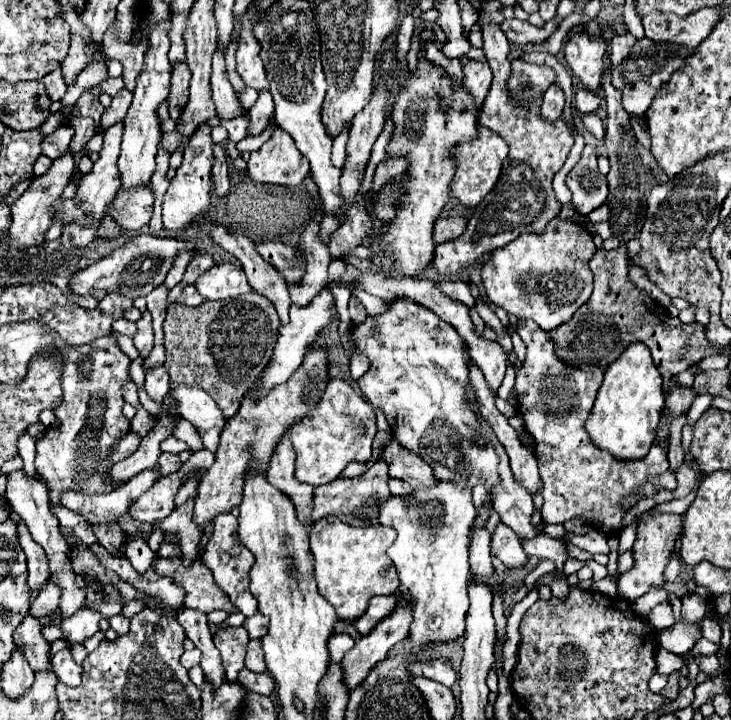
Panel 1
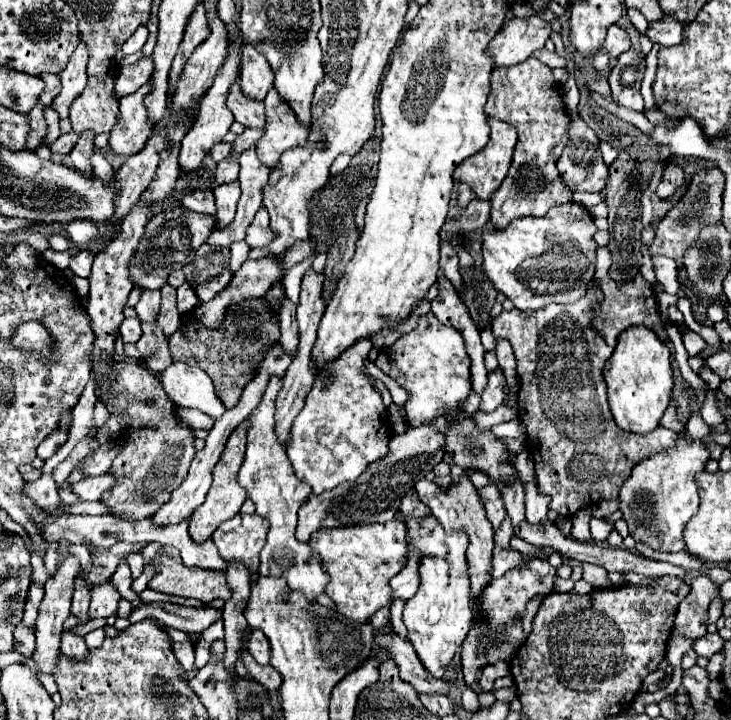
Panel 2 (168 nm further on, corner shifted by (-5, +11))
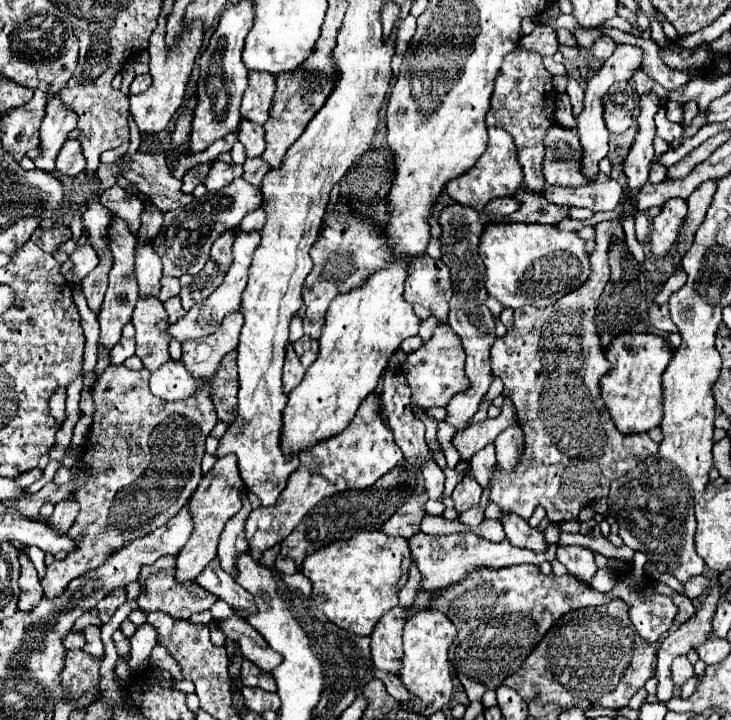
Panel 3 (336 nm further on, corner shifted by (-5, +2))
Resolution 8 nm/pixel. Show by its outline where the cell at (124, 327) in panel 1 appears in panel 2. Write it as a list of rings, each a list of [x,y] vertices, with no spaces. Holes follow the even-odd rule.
[[[125,318],[121,324],[123,342],[137,342],[141,338],[141,324],[137,318]]]

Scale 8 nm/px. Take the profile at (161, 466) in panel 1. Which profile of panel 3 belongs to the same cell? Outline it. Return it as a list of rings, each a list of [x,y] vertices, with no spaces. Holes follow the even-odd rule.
[[[235,311],[225,317],[217,333],[201,337],[201,341],[182,343],[180,361],[197,381],[197,393],[183,401],[165,403],[153,397],[147,369],[131,371],[119,365],[107,367],[99,377],[93,391],[95,415],[89,441],[83,447],[83,455],[69,467],[71,481],[75,481],[75,491],[69,499],[79,503],[79,515],[67,529],[67,535],[77,545],[63,561],[53,561],[47,567],[47,575],[41,581],[45,597],[57,597],[75,577],[99,567],[101,561],[131,541],[163,527],[193,495],[203,477],[201,457],[205,455],[205,437],[217,423],[209,383],[221,359],[237,349],[239,331],[241,313]]]

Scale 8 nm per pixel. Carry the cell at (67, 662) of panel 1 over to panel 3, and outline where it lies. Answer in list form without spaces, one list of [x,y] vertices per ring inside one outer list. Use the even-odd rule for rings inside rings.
[[[71,631],[71,633],[63,639],[63,645],[65,645],[65,649],[83,649],[85,637],[83,637],[81,631]]]

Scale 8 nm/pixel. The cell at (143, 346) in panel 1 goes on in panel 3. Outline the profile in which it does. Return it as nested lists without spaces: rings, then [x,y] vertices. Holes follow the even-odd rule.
[[[143,243],[137,247],[137,283],[139,295],[157,295],[161,281],[161,257],[153,251],[153,243]]]

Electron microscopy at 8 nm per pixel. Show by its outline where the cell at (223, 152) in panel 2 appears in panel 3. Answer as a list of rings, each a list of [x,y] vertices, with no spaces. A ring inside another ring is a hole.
[[[205,163],[205,165],[199,165],[199,169],[195,167],[195,169],[191,169],[191,171],[187,171],[185,173],[185,177],[183,177],[183,185],[181,185],[181,193],[191,193],[203,179],[205,179],[205,173],[207,173],[207,169],[209,169],[209,163]]]

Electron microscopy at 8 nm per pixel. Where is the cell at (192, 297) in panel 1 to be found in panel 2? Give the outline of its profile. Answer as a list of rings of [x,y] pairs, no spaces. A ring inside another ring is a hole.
[[[183,282],[183,284],[177,288],[177,306],[179,306],[179,312],[185,314],[185,312],[193,310],[197,304],[199,304],[197,294],[195,294],[193,288],[189,286],[189,282]]]

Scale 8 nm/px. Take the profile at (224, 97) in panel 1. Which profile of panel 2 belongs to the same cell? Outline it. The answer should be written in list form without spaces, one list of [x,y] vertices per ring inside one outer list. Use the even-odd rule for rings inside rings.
[[[233,84],[227,94],[227,108],[233,112],[235,120],[243,126],[263,128],[265,126],[265,104],[241,92],[239,84]]]

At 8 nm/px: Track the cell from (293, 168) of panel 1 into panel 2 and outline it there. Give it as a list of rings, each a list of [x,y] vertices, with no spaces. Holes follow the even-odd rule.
[[[275,88],[269,90],[263,102],[267,108],[267,126],[265,126],[265,136],[255,144],[255,150],[257,158],[265,166],[275,168],[285,150],[307,144],[309,132],[305,132],[305,128],[297,124],[293,112],[289,112],[289,108],[281,104],[281,98],[277,96]]]

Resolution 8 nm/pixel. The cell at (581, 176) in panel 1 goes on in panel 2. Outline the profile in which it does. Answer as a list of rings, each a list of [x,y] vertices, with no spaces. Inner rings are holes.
[[[575,116],[569,126],[569,144],[557,160],[561,178],[573,192],[603,192],[609,168],[603,162],[597,134]]]

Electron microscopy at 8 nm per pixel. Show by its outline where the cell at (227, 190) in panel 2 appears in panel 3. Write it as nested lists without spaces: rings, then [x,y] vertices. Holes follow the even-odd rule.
[[[229,229],[229,231],[225,231],[225,233],[213,243],[213,249],[211,249],[211,257],[213,257],[213,261],[217,263],[219,273],[223,273],[223,275],[227,273],[227,269],[229,269],[231,263],[233,263],[233,255],[231,255],[233,239],[235,239],[235,233]]]

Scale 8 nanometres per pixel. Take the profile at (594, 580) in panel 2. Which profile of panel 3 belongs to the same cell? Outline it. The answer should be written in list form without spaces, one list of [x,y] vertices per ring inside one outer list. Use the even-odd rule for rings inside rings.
[[[559,547],[557,551],[557,559],[567,567],[567,571],[571,575],[575,575],[577,579],[585,579],[587,583],[591,581],[593,573],[595,573],[595,561],[593,561],[593,551],[585,549],[585,547]]]

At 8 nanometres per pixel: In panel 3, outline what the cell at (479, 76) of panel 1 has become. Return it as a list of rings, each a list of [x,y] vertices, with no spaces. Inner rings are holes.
[[[537,25],[533,29],[533,33],[529,35],[523,35],[519,45],[523,49],[533,49],[535,53],[539,55],[555,55],[557,49],[559,49],[559,43],[557,43],[557,33],[549,27],[549,25]]]

